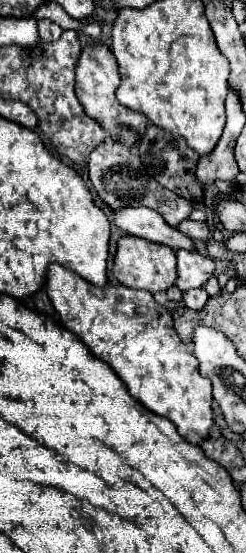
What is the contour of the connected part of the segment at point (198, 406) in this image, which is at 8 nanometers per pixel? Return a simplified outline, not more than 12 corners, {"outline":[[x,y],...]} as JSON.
{"outline":[[52,263],[66,329],[182,437],[212,383],[152,293]]}

